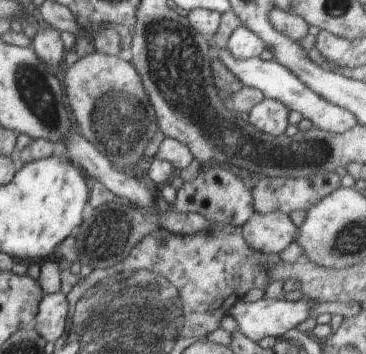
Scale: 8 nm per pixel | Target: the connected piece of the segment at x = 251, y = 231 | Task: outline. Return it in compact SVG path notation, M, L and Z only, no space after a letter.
M281 211L255 212L242 226L247 245L265 254L279 254L296 239L298 228Z

